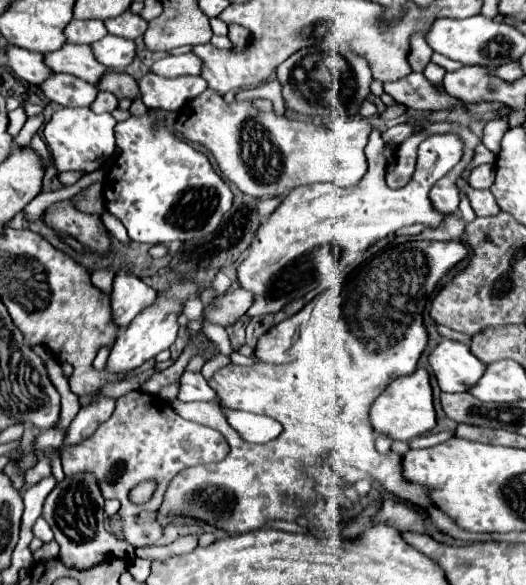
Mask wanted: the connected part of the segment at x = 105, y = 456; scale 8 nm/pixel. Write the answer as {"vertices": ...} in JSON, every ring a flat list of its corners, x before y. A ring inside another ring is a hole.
{"vertices":[[138,390,118,398,114,414,102,422,90,438,62,450,62,468,66,476,84,470,94,472,102,486,102,494,118,498,121,503,120,514,126,526,127,542,134,548,142,548,156,545,163,536,163,528,158,522,136,524,134,516,142,510,156,510,162,502,166,486,178,472,196,464,218,462,226,458,226,454,228,442,220,432,184,420,174,412,170,402],[144,480,156,482,156,490,148,502,148,508,142,508,144,504,130,504,128,498,128,492]]}

